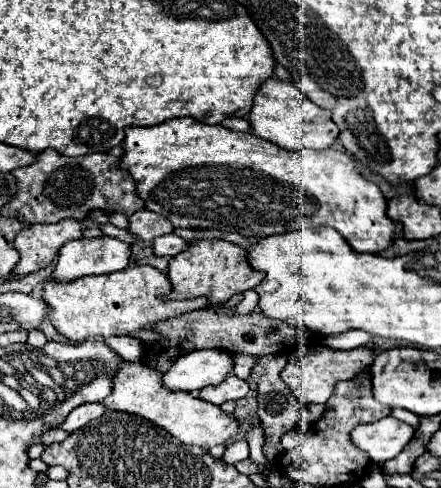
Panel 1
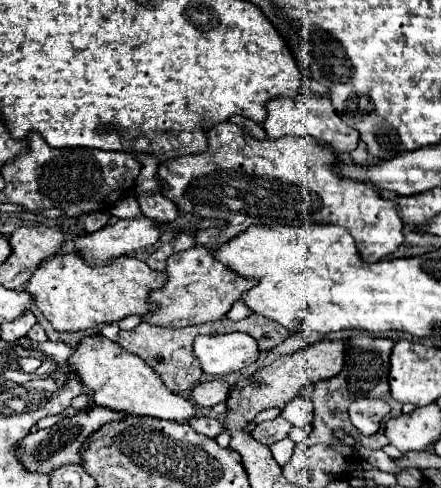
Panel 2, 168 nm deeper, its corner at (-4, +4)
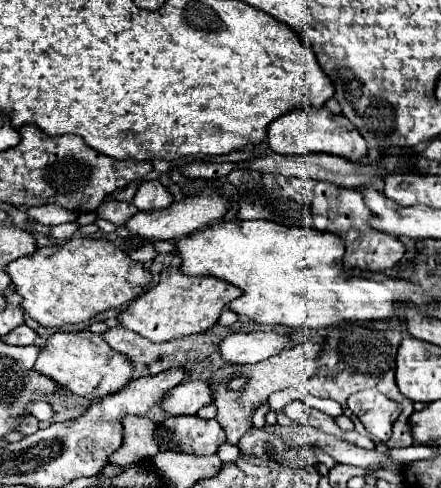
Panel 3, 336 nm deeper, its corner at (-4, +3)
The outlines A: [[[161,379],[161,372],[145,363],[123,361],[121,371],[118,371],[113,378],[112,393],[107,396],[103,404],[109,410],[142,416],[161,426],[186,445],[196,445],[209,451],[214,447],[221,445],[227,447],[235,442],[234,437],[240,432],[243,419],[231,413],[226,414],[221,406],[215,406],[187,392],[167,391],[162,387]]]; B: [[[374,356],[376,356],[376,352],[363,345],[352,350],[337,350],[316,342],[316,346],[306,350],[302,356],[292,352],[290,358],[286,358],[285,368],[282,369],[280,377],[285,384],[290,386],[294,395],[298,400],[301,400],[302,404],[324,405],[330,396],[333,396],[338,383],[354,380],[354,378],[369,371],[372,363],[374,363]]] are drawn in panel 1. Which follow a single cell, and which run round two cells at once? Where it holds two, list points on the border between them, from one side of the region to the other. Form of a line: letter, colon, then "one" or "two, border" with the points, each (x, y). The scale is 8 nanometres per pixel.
A: one
B: one

